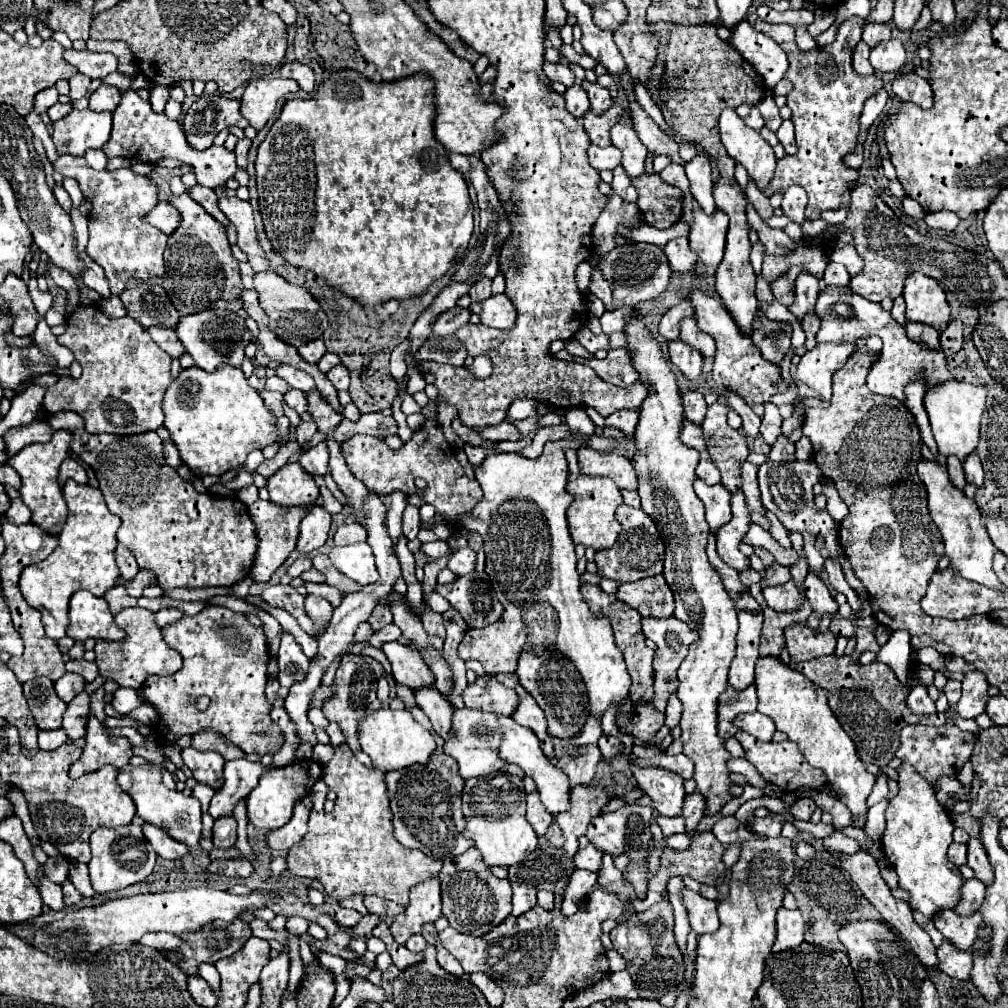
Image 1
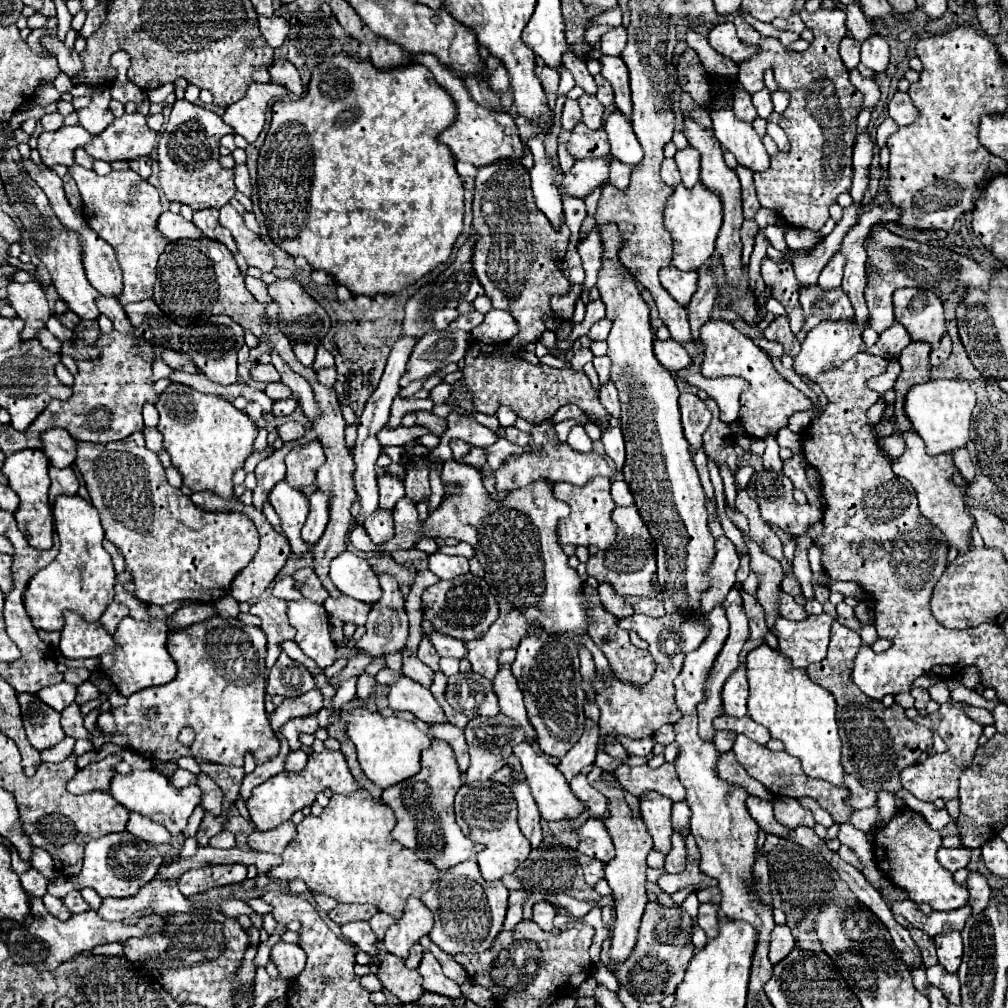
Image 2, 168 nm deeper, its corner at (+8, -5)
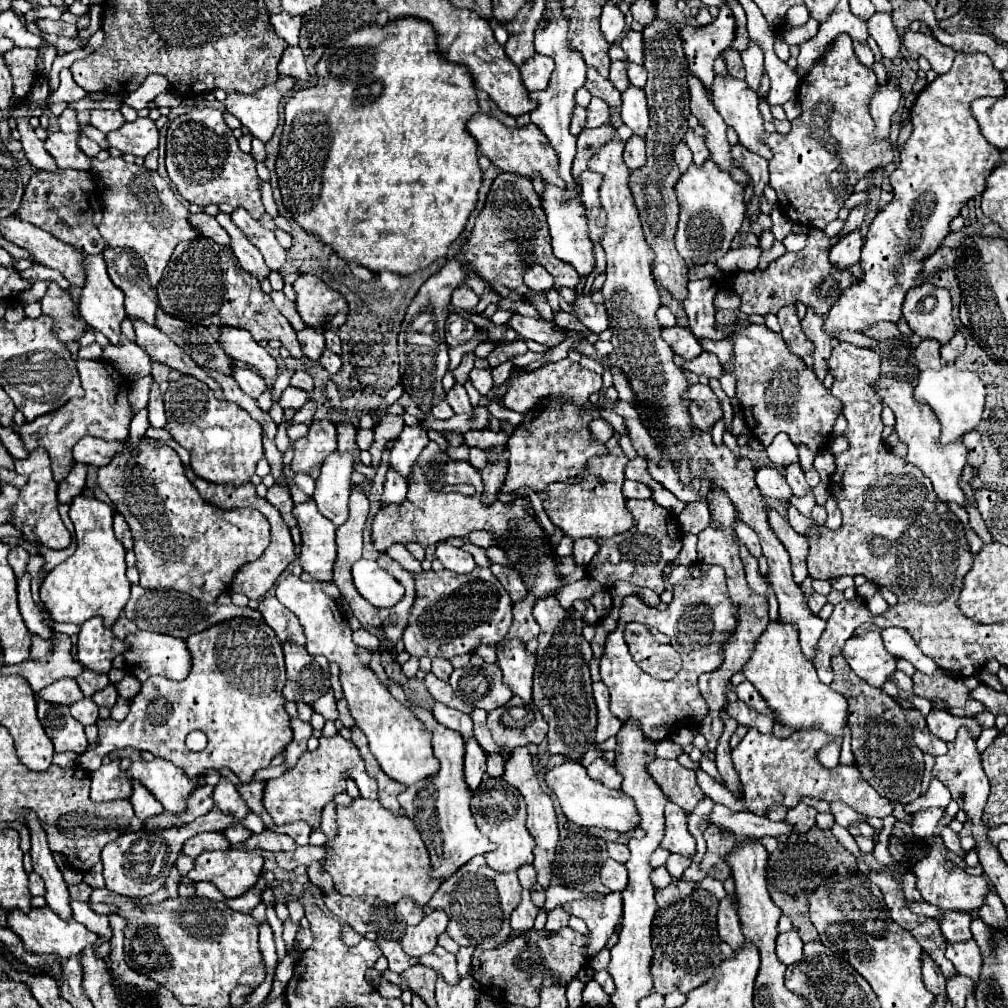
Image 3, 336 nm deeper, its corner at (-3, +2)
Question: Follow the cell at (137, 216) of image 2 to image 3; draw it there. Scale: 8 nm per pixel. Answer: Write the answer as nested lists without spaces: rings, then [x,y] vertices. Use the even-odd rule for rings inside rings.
[[[119,157],[107,161],[91,159],[91,175],[99,197],[103,199],[103,221],[99,233],[107,247],[131,247],[147,265],[149,287],[157,289],[159,279],[173,255],[173,249],[187,239],[195,239],[199,233],[189,225],[189,209],[175,197],[169,183],[159,177],[157,171],[147,171],[135,163],[127,163]]]

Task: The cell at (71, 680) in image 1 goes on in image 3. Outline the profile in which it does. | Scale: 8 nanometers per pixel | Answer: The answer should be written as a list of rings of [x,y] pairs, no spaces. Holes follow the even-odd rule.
[[[59,679],[45,689],[39,691],[39,697],[49,703],[61,703],[61,705],[73,705],[75,701],[83,699],[83,691],[79,689],[75,679]]]

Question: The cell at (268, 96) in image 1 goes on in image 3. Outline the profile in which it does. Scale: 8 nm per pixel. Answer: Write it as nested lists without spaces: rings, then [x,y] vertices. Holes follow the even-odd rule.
[[[279,77],[279,81],[251,93],[251,95],[227,95],[225,107],[235,115],[253,137],[263,143],[271,139],[277,119],[279,119],[279,101],[281,97],[295,87],[293,77]]]

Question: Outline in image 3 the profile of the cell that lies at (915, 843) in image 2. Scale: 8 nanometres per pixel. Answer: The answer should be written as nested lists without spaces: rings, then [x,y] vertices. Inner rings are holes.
[[[937,835],[933,843],[925,845],[925,851],[921,857],[917,857],[915,863],[911,863],[911,871],[917,877],[917,889],[923,895],[923,899],[927,903],[937,905],[943,911],[977,911],[979,905],[983,905],[983,897],[989,893],[989,885],[983,877],[977,875],[969,875],[967,871],[963,871],[961,867],[953,867],[949,869],[947,863],[953,863],[947,857],[949,849],[943,845],[941,837]]]

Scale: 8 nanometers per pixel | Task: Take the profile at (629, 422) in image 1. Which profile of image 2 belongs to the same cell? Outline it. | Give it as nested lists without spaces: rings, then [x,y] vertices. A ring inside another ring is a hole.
[[[618,426],[608,428],[602,434],[602,442],[604,442],[606,454],[614,460],[616,470],[622,472],[622,468],[624,468],[624,438],[622,438],[622,430]]]

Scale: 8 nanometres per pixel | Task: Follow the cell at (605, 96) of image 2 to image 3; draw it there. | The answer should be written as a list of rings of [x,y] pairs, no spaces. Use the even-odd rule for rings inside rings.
[[[613,61],[611,63],[609,79],[615,85],[615,89],[619,89],[623,93],[629,87],[629,81],[627,81],[627,63],[625,61]]]

